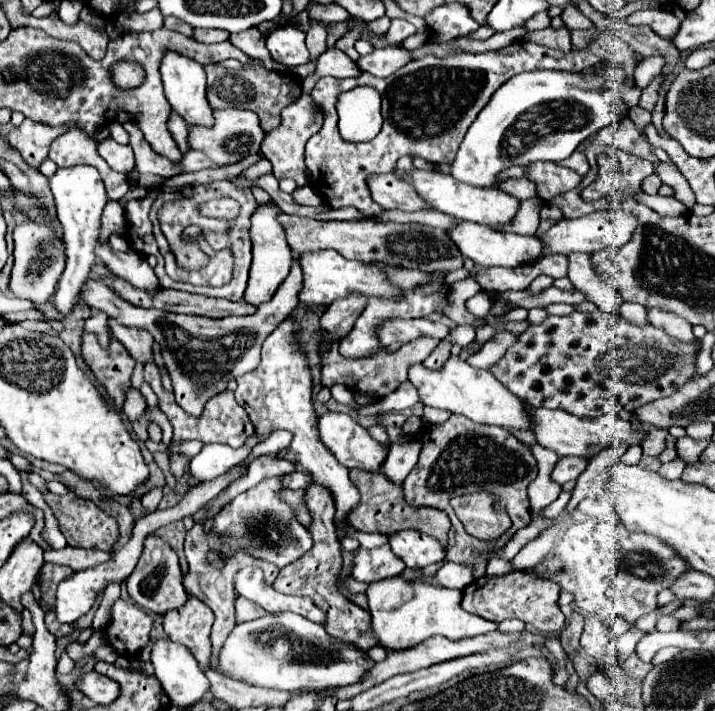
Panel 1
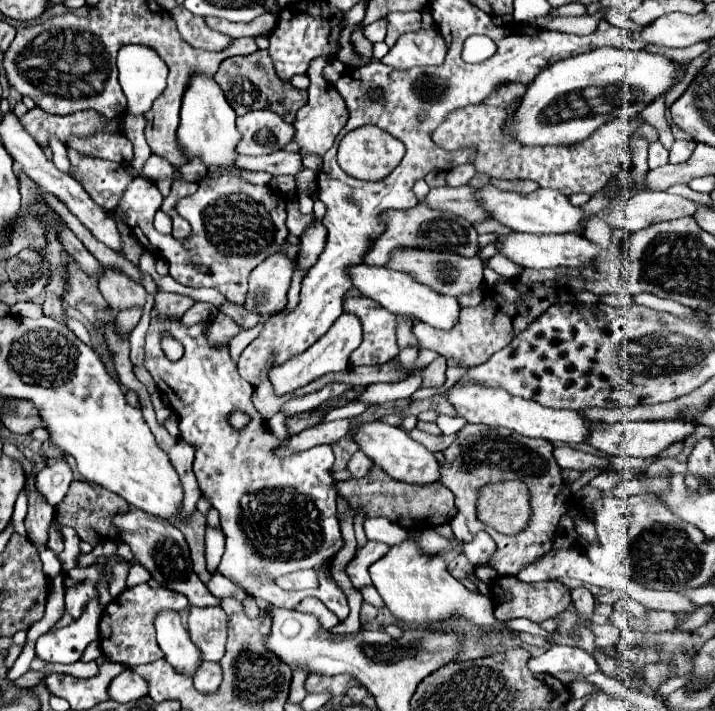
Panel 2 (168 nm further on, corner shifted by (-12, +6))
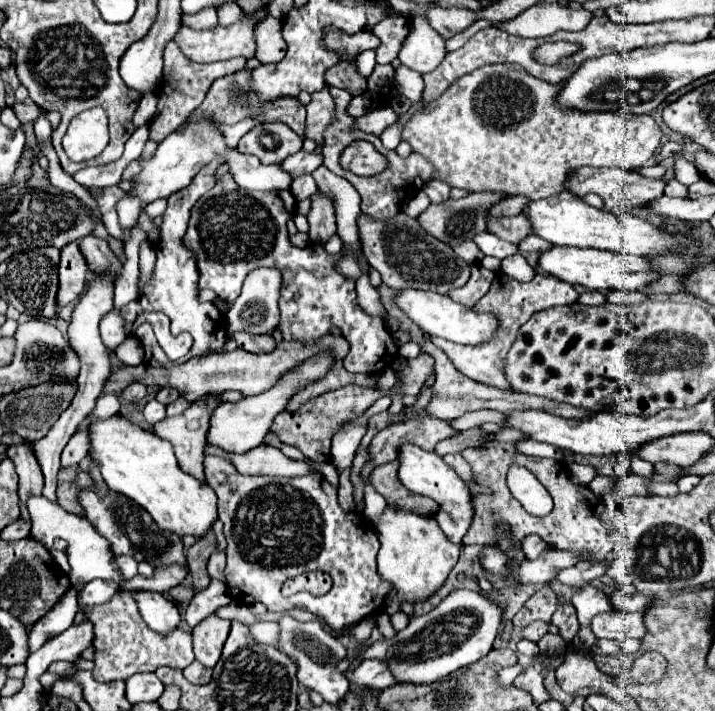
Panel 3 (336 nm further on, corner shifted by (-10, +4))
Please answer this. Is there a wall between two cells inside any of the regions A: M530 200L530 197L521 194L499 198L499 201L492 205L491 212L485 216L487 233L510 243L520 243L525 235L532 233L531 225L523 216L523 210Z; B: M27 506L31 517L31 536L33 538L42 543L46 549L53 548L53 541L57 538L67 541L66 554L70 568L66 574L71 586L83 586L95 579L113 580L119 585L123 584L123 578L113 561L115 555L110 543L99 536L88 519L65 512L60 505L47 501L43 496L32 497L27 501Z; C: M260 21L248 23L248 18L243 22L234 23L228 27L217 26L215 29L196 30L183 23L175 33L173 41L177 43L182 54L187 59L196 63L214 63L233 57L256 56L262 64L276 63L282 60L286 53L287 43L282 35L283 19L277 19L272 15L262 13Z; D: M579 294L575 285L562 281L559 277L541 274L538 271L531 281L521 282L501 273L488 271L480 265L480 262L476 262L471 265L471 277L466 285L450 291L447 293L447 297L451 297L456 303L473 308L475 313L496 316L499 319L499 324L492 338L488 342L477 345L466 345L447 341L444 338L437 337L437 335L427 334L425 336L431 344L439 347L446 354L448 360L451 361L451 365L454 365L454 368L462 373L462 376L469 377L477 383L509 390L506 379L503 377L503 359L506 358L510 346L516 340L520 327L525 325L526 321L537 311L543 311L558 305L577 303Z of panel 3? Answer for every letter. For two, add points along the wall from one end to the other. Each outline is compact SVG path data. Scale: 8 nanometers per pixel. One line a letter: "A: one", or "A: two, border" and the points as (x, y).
A: two, border (490, 213), (494, 216), (522, 213)
B: one
C: two, border (254, 22), (254, 39), (255, 55)
D: two, border (497, 273), (489, 288), (473, 307)

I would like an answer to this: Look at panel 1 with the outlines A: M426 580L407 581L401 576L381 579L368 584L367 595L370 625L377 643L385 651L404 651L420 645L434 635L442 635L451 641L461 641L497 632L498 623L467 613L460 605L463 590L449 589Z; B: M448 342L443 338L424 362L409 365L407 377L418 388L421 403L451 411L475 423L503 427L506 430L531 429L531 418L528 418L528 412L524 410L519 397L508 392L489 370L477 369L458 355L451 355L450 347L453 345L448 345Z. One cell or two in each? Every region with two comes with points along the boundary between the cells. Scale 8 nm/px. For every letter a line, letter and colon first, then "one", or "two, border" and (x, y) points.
A: one
B: two, border (450, 354), (439, 368), (429, 368), (424, 362)

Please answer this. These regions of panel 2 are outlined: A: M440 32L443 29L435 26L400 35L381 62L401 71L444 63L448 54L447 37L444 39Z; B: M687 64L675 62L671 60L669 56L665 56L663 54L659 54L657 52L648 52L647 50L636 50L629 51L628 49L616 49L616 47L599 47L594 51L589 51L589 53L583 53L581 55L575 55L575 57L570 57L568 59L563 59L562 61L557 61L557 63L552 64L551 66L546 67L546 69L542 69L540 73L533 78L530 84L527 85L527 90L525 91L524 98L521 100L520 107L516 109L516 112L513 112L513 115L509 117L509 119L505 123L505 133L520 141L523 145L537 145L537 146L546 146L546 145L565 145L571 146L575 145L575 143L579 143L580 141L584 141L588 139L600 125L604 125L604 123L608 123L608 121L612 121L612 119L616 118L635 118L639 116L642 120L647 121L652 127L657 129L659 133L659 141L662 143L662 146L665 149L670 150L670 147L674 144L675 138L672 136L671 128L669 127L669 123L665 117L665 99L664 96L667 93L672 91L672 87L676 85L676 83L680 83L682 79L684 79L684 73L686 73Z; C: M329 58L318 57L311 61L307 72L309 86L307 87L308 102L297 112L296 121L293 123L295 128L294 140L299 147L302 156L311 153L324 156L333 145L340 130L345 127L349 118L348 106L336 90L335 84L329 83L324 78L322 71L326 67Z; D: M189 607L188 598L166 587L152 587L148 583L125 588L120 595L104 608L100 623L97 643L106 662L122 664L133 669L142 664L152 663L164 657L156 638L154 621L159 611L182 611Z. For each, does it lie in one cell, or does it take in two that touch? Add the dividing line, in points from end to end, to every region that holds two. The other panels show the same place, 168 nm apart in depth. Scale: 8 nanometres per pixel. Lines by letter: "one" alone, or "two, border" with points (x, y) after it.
A: one
B: two, border (663, 98), (661, 96), (656, 98), (640, 116)
C: one
D: one

